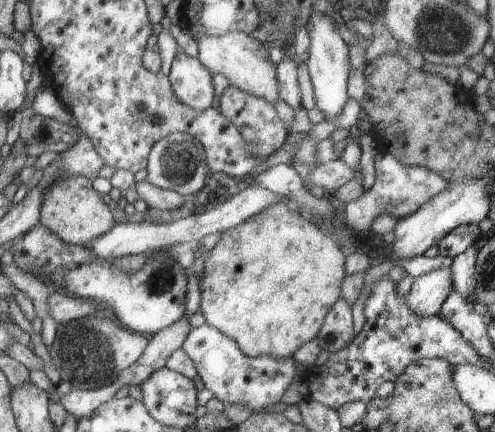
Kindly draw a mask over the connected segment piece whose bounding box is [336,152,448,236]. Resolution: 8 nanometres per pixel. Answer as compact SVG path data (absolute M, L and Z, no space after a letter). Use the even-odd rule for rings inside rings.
M378 152L374 158L374 166L376 179L371 190L362 193L355 201L344 204L344 214L336 216L337 222L342 222L355 234L362 236L370 231L376 217L386 214L401 219L415 213L425 202L441 193L448 184L439 174L424 167L406 166L390 153Z

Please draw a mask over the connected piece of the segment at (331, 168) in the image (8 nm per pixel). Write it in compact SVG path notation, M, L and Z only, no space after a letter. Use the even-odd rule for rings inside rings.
M340 158L320 166L314 166L312 169L312 174L308 174L310 179L304 181L307 189L317 185L326 190L335 191L352 179L362 178L360 167L348 166Z

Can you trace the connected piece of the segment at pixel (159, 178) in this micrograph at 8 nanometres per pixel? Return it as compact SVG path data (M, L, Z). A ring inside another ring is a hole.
M170 133L155 142L147 158L146 172L145 180L152 186L173 190L185 198L193 197L212 181L202 143L186 133Z

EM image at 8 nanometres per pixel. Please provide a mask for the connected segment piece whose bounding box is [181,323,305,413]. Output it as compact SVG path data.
M208 323L192 328L186 340L182 343L181 348L188 355L188 358L192 359L193 366L196 367L200 380L212 392L214 398L218 398L218 400L226 402L226 404L248 406L254 413L264 412L264 408L280 402L280 398L284 396L284 392L286 392L286 389L290 386L295 376L305 378L305 375L302 373L298 375L296 368L294 368L295 360L292 357L280 358L268 355L248 356L240 350L234 339L231 339L228 335L225 335L222 331L210 326Z

